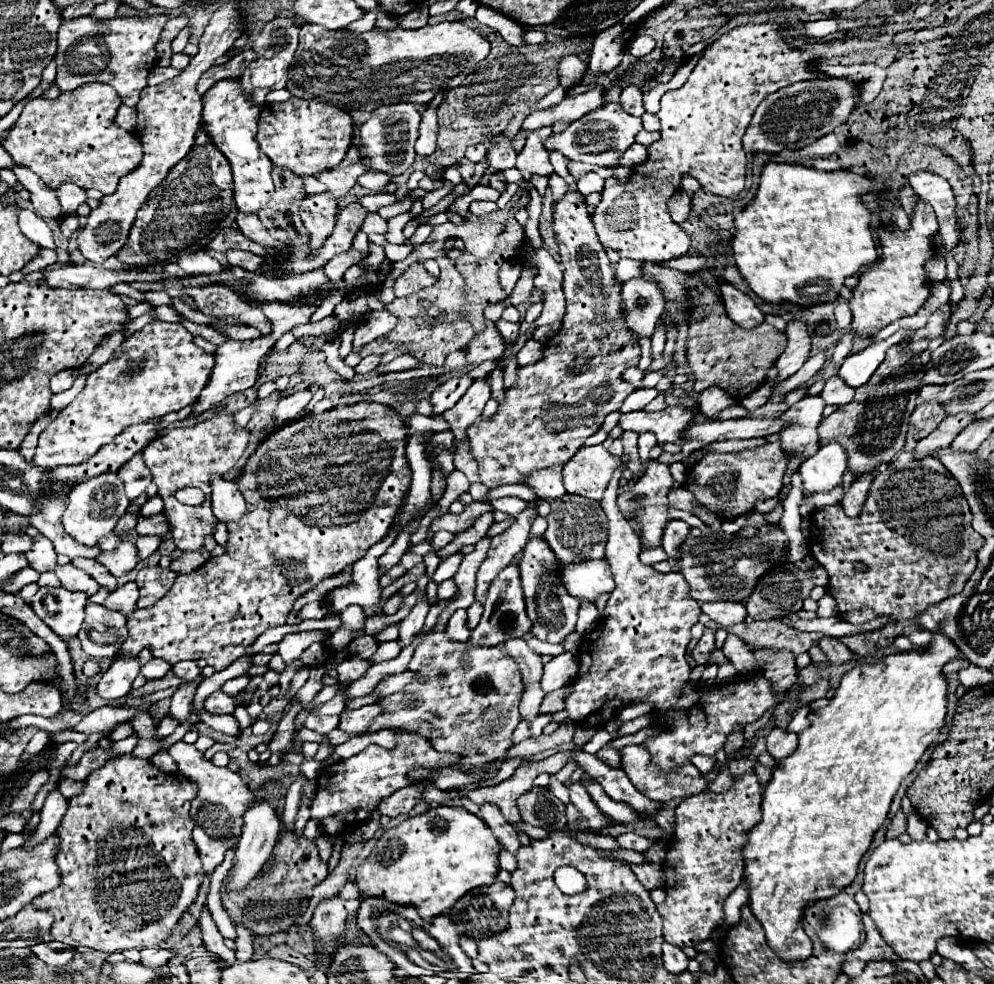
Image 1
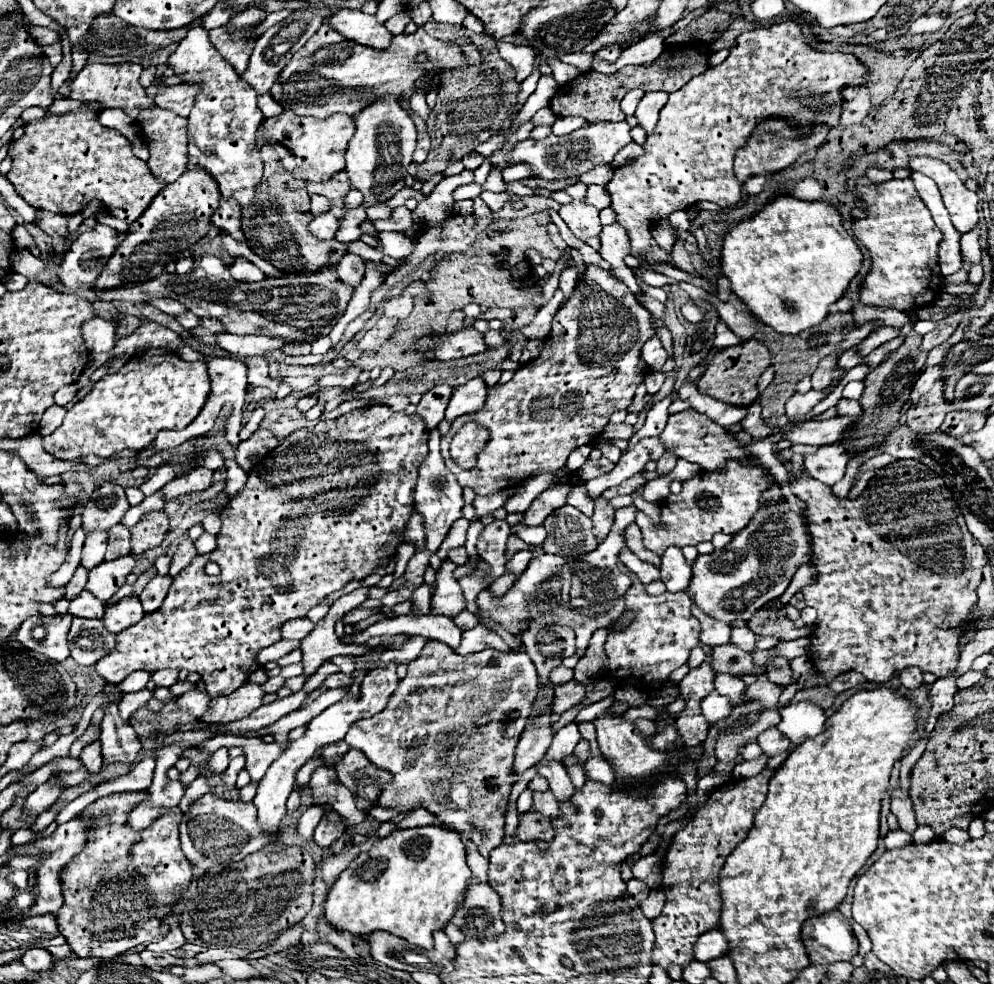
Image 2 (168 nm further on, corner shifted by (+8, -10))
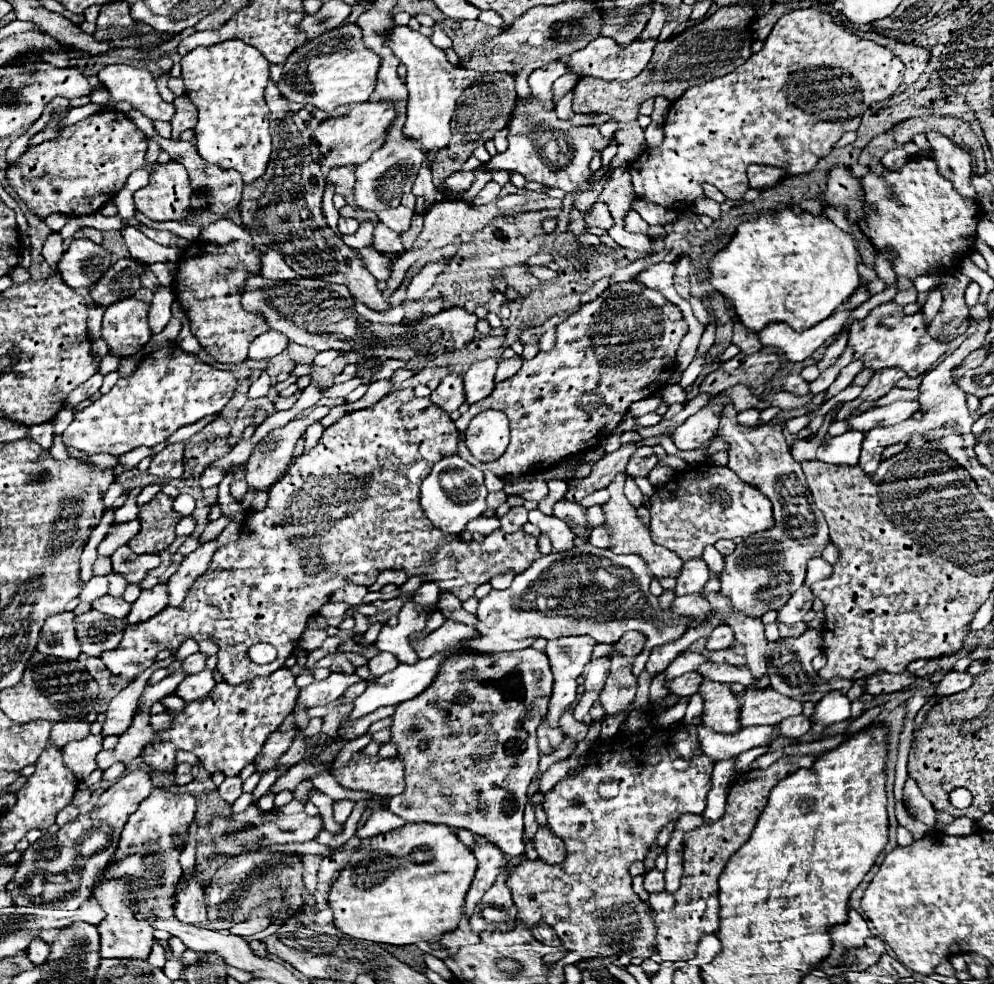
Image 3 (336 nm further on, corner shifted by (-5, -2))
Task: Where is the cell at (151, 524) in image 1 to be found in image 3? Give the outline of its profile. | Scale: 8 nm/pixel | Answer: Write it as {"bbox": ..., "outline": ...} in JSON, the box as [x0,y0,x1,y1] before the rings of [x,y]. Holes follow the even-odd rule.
{"bbox":[128,492,180,554],"outline":[[[158,492],[152,500],[170,500],[170,502],[158,502],[158,506],[146,516],[142,516],[140,512],[140,522],[142,522],[142,530],[128,542],[128,546],[132,548],[134,554],[152,554],[152,552],[162,552],[164,548],[168,548],[176,534],[174,528],[180,522],[180,514],[174,512],[172,508],[172,498]]]}

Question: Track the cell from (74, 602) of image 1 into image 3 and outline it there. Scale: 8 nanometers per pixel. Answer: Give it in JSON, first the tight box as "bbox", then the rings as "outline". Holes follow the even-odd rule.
{"bbox":[38,612,80,660],"outline":[[[62,612],[50,616],[40,632],[38,650],[44,656],[56,656],[62,660],[76,660],[80,654],[80,644],[74,634],[74,612]]]}

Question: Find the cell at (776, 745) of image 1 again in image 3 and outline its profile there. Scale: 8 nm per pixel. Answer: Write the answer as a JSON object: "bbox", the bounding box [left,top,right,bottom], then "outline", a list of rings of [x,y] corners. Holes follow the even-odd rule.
{"bbox":[778,714,810,738],"outline":[[[800,714],[782,720],[778,728],[780,728],[780,736],[784,738],[802,738],[810,730],[810,720],[804,714]]]}

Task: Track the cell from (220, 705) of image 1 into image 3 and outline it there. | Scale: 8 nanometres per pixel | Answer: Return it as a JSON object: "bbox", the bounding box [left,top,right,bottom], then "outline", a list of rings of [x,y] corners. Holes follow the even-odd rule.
{"bbox":[176,670,216,702],"outline":[[[202,670],[198,674],[192,674],[192,676],[186,676],[182,680],[182,684],[176,688],[176,694],[186,700],[186,702],[192,702],[192,700],[200,700],[200,698],[206,698],[212,688],[216,686],[214,678],[212,678],[212,672],[210,670]]]}

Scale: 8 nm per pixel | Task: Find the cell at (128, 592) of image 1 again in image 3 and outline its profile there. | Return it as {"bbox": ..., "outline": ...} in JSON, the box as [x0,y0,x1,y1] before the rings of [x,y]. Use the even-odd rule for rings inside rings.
{"bbox":[126,584,166,624],"outline":[[[156,584],[154,588],[140,592],[140,598],[132,604],[132,610],[126,616],[126,622],[128,624],[144,622],[144,620],[152,618],[154,614],[158,614],[162,608],[166,608],[166,586]]]}

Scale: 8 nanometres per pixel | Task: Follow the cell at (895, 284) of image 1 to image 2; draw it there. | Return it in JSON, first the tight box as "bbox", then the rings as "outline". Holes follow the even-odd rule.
{"bbox":[851,176,943,312],"outline":[[[863,176],[863,178],[857,178],[855,188],[859,192],[859,200],[865,204],[865,214],[853,220],[851,230],[853,230],[853,236],[869,250],[871,257],[871,270],[867,272],[863,288],[861,288],[861,302],[877,304],[881,308],[897,308],[903,312],[919,310],[931,304],[937,298],[937,290],[941,286],[941,272],[939,272],[937,256],[939,256],[939,242],[943,240],[943,234],[933,222],[933,216],[929,208],[923,204],[919,192],[915,190],[913,180],[893,178],[889,182],[875,186],[867,176]]]}

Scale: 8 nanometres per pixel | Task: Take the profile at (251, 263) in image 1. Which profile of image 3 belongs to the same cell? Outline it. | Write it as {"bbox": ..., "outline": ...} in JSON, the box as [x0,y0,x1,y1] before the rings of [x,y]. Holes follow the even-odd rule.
{"bbox":[260,250,296,280],"outline":[[[268,250],[266,254],[262,254],[262,258],[260,258],[260,274],[264,278],[270,278],[270,280],[292,280],[292,278],[296,278],[294,270],[274,250]]]}

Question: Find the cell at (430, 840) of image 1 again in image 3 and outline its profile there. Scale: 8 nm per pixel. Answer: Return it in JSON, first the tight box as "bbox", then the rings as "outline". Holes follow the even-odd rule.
{"bbox":[328,824,478,944],"outline":[[[404,824],[370,840],[370,848],[360,850],[366,858],[352,870],[342,870],[330,888],[328,904],[334,912],[334,926],[354,938],[378,944],[416,944],[438,942],[446,932],[454,930],[464,912],[464,898],[474,880],[478,860],[464,846],[450,826],[444,824]]]}

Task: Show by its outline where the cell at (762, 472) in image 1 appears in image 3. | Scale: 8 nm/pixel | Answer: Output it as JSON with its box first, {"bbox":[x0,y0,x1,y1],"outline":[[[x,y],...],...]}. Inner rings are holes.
{"bbox":[650,462,774,560],"outline":[[[710,462],[696,464],[690,470],[678,472],[670,482],[658,488],[656,496],[650,500],[650,530],[652,530],[652,540],[656,544],[666,546],[668,550],[676,552],[682,560],[690,560],[696,556],[702,556],[702,550],[708,544],[714,544],[720,538],[746,538],[754,532],[768,530],[774,522],[772,518],[772,502],[752,484],[744,482],[738,478],[736,472],[732,472],[726,466],[716,466]]]}

